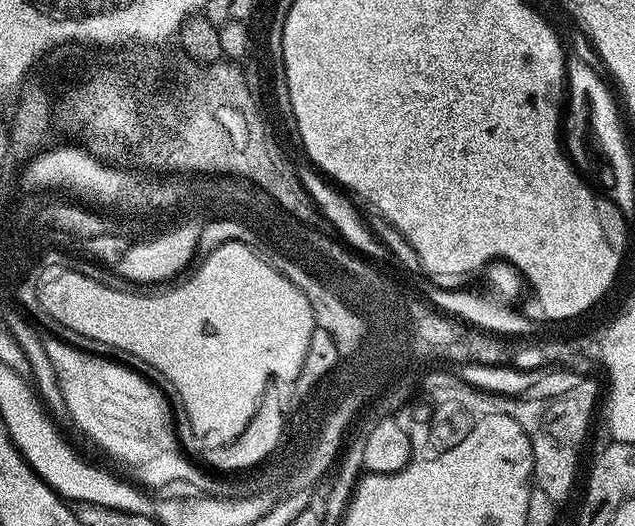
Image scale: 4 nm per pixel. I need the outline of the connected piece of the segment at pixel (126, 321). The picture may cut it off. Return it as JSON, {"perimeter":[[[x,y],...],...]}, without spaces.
{"perimeter":[[[238,241],[228,242],[206,254],[203,264],[183,284],[175,283],[170,286],[175,288],[167,292],[154,290],[151,296],[109,288],[101,284],[101,279],[77,272],[74,276],[54,280],[54,284],[46,284],[46,292],[36,293],[37,307],[52,314],[60,326],[84,334],[84,338],[108,342],[108,346],[128,350],[128,354],[136,354],[136,358],[148,362],[148,366],[156,366],[156,370],[176,386],[180,402],[184,402],[184,413],[192,412],[192,406],[210,406],[210,398],[218,398],[218,408],[224,408],[224,422],[228,424],[228,445],[234,442],[230,436],[230,416],[234,416],[234,424],[253,421],[250,407],[260,385],[266,384],[266,376],[274,376],[276,370],[299,373],[316,327],[314,311],[305,294],[282,276],[277,267],[272,268],[261,258],[253,247]]]}

